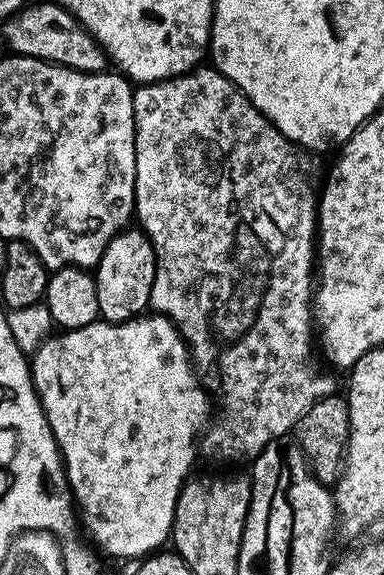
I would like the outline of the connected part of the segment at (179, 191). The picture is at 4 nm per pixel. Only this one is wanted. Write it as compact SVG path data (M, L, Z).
M198 66L192 72L185 73L184 76L173 76L169 80L161 80L158 84L142 84L133 93L133 113L135 114L135 194L133 203L135 205L135 220L145 237L151 242L155 250L157 259L157 269L155 270L155 282L151 286L151 298L149 308L158 316L165 316L174 324L180 332L181 337L186 342L189 350L189 358L193 362L193 367L197 374L197 379L201 381L202 388L209 393L210 397L221 407L221 413L212 417L211 423L206 427L199 440L199 452L205 456L210 456L213 460L222 460L225 466L241 466L241 463L256 460L266 446L273 440L278 440L281 436L289 436L294 431L299 422L299 418L317 400L322 400L325 396L334 395L338 391L337 380L333 376L328 376L325 372L316 372L313 364L309 361L309 355L315 352L315 253L317 251L317 201L323 183L321 168L317 165L318 157L307 148L300 148L295 142L291 142L281 133L274 124L266 118L250 100L236 88L222 72L217 71L212 66Z

